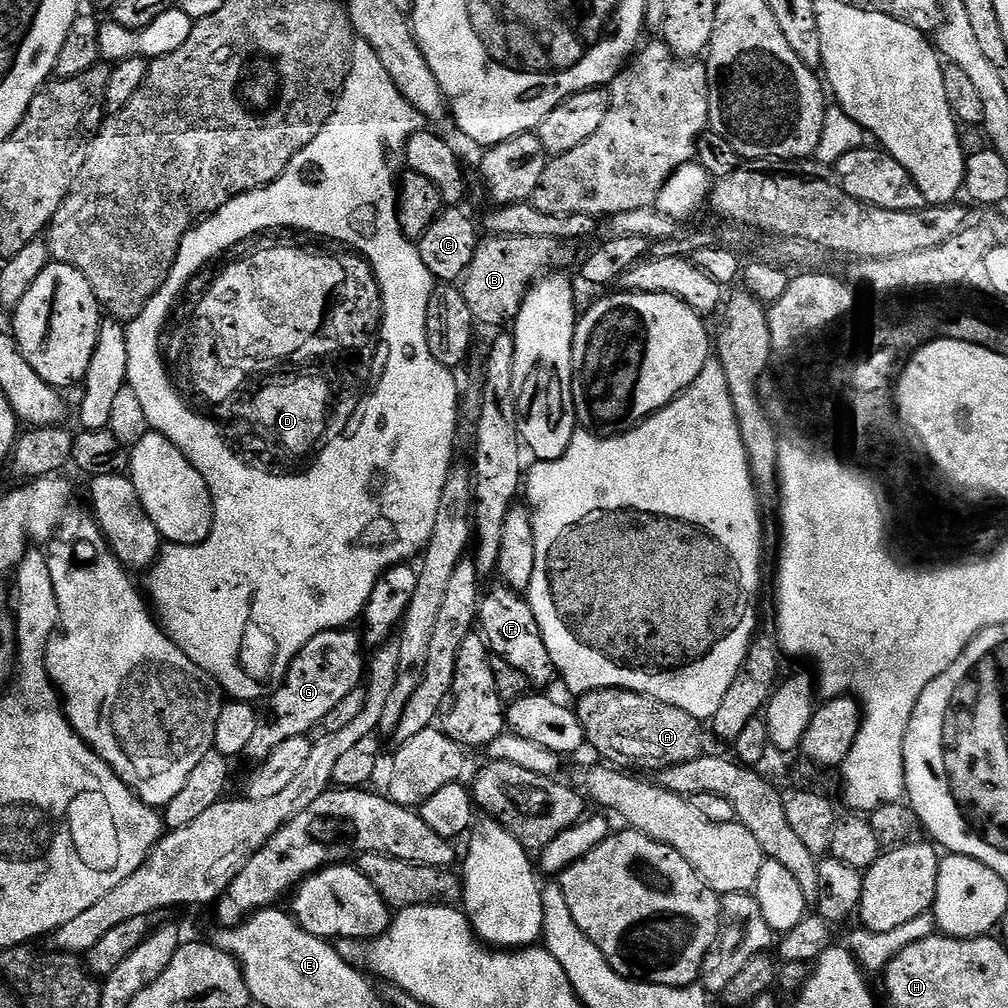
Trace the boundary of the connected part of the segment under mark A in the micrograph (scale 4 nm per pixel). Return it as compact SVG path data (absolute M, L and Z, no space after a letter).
M603 688L598 692L586 692L574 704L578 722L584 731L587 747L600 756L617 756L629 769L657 770L690 762L702 754L700 748L701 721L686 710L678 710L637 692L623 692L620 688Z

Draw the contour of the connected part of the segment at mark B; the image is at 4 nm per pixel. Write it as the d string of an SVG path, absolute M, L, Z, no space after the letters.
M488 236L476 245L476 253L463 274L459 290L470 306L470 314L477 325L511 325L518 310L532 289L532 285L553 267L556 252L550 238L514 238L513 236Z

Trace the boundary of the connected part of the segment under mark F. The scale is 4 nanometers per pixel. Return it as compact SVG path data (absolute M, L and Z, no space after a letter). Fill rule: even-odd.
M496 582L492 589L485 591L478 605L478 632L488 645L489 653L496 660L504 660L514 670L520 672L525 681L537 684L537 689L544 690L554 680L554 669L544 639L540 633L538 622L532 613L532 605L521 593Z

